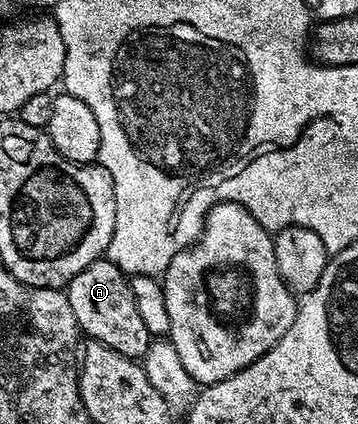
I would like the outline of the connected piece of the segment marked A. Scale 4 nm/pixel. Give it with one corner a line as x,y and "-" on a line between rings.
101,259
90,263
90,267
74,275
74,279
68,282
66,292
70,299
70,307
74,307
74,319
78,319
81,334
87,335
91,340
100,341
126,357
143,358
146,347
154,338
146,331
146,323
142,323
142,318
138,316
138,306
134,304
129,278
113,261

